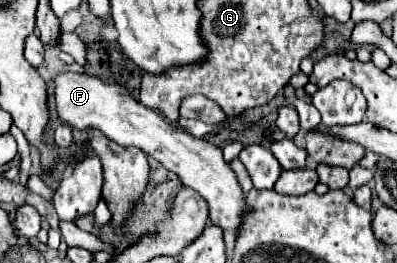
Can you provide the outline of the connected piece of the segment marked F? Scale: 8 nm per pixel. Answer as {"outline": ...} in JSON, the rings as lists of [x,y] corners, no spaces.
{"outline":[[[60,72],[56,76],[56,114],[62,124],[76,130],[100,130],[106,138],[120,146],[140,148],[144,154],[156,158],[164,168],[176,172],[180,180],[194,188],[210,208],[210,220],[222,230],[238,230],[246,204],[238,186],[236,174],[224,162],[222,150],[204,138],[194,138],[190,132],[168,120],[160,110],[146,108],[130,96],[130,92],[114,82],[74,72]]]}

